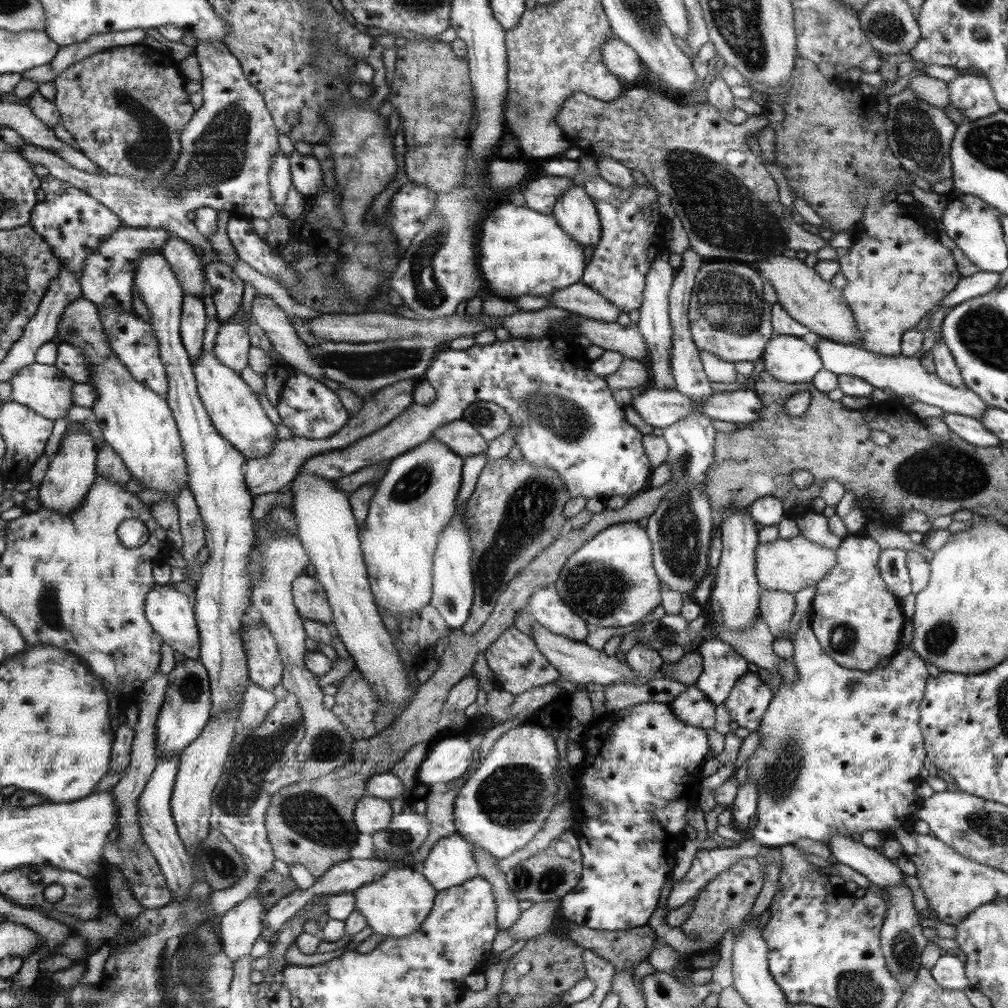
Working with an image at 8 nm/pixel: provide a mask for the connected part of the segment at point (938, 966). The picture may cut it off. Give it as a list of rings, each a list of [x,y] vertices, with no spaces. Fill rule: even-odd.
[[[944,953],[931,968],[931,975],[946,990],[964,990],[970,985],[966,964],[956,955]]]

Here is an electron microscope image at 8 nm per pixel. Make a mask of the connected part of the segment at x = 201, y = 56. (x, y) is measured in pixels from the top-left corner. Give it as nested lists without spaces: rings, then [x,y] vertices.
[[[224,41],[198,42],[194,53],[202,71],[200,91],[204,103],[183,130],[183,150],[175,168],[161,178],[135,180],[108,172],[86,172],[51,150],[34,144],[26,144],[25,150],[19,151],[33,164],[47,167],[52,176],[88,191],[88,194],[116,211],[126,227],[164,229],[192,246],[200,246],[204,253],[213,251],[208,239],[197,231],[195,223],[186,214],[190,210],[208,207],[217,211],[226,210],[232,217],[250,221],[269,219],[274,213],[279,213],[276,200],[272,199],[270,164],[281,150],[279,132],[263,94],[248,82],[242,64],[231,54]]]

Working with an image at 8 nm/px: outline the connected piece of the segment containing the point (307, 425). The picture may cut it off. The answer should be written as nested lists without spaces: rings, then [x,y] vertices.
[[[287,367],[287,377],[283,382],[278,413],[282,425],[292,431],[294,437],[308,439],[326,439],[339,433],[350,421],[350,414],[339,396],[315,378],[310,378],[303,372]]]

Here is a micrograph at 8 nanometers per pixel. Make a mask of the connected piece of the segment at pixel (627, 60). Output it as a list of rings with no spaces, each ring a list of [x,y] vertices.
[[[613,31],[609,34],[607,42],[603,42],[602,58],[604,66],[608,67],[618,78],[626,84],[636,84],[636,80],[643,73],[642,64],[638,54],[625,43],[619,40]]]

